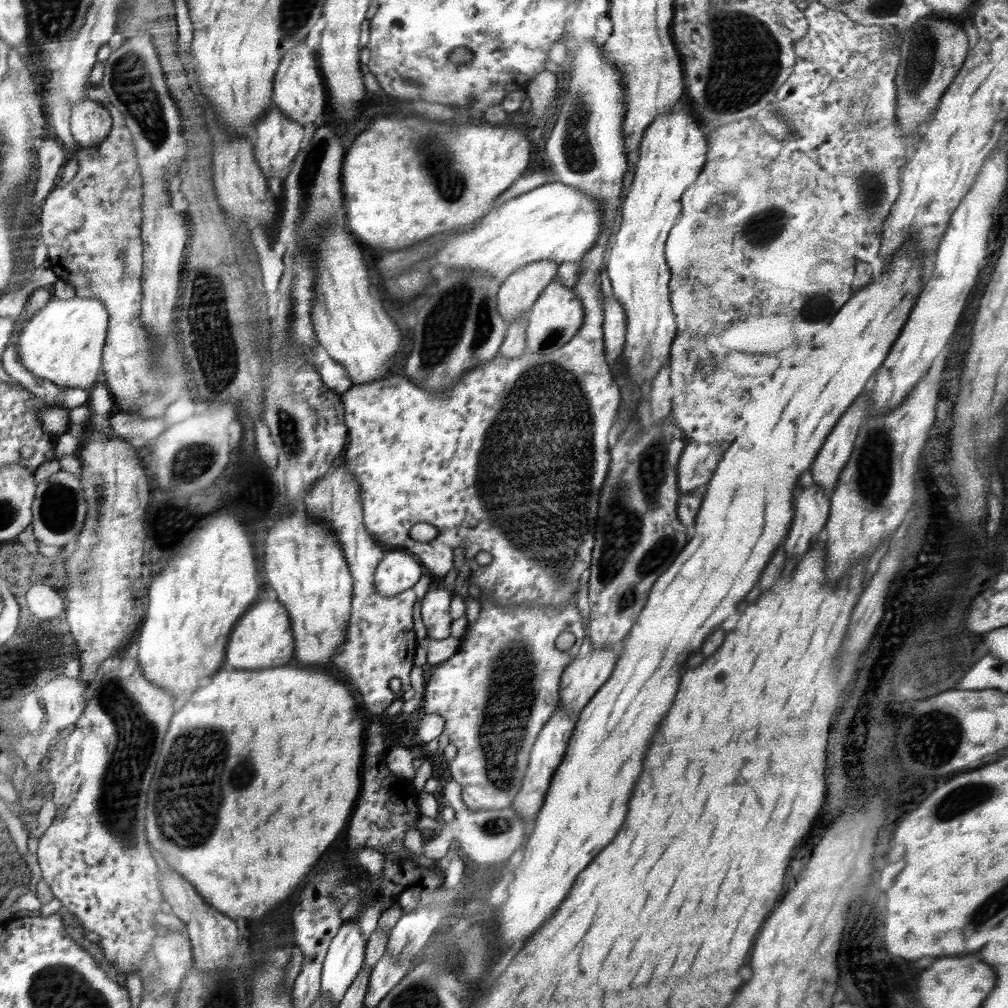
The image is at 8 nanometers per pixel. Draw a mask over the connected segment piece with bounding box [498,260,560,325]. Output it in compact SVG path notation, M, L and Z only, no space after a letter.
M539 260L521 266L499 288L498 311L509 323L529 312L542 291L556 276L560 264L553 260Z

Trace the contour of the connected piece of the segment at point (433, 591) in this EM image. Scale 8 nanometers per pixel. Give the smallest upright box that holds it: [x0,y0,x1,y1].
[421,585,453,640]

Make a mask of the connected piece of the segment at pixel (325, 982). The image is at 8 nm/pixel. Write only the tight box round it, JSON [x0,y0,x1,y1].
[319,915,364,1006]

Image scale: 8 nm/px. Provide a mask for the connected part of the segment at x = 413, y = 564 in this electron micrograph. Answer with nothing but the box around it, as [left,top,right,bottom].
[375,551,422,596]

